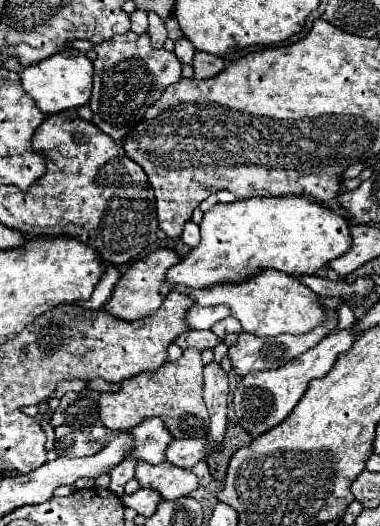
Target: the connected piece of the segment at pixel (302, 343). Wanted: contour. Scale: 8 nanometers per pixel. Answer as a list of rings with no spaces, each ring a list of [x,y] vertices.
[[[328,309],[326,315],[328,315],[328,323],[324,323],[324,325],[320,325],[320,327],[316,327],[310,333],[304,333],[304,335],[282,333],[282,335],[276,335],[276,337],[256,337],[256,335],[250,335],[250,333],[240,333],[238,341],[228,349],[228,359],[232,363],[232,369],[236,371],[236,375],[244,377],[244,375],[260,371],[260,369],[278,369],[280,365],[292,361],[294,357],[302,355],[310,347],[318,345],[328,335],[328,331],[332,331],[336,327],[338,313],[334,309]]]

